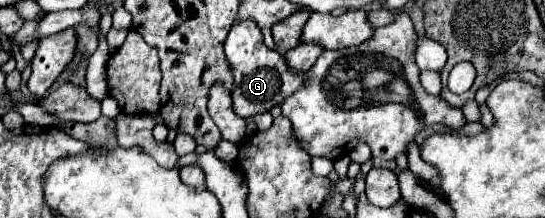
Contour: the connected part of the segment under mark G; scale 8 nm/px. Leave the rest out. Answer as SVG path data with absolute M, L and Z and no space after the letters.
M233 23L225 41L225 57L231 63L235 81L231 91L233 109L243 119L271 111L307 83L307 73L293 71L281 53L269 49L263 43L263 35L255 23Z

